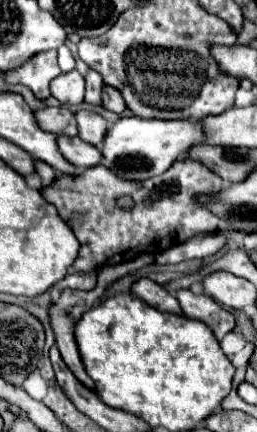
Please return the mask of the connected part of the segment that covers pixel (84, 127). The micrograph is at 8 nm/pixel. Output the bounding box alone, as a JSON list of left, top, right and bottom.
[75,110,109,148]

